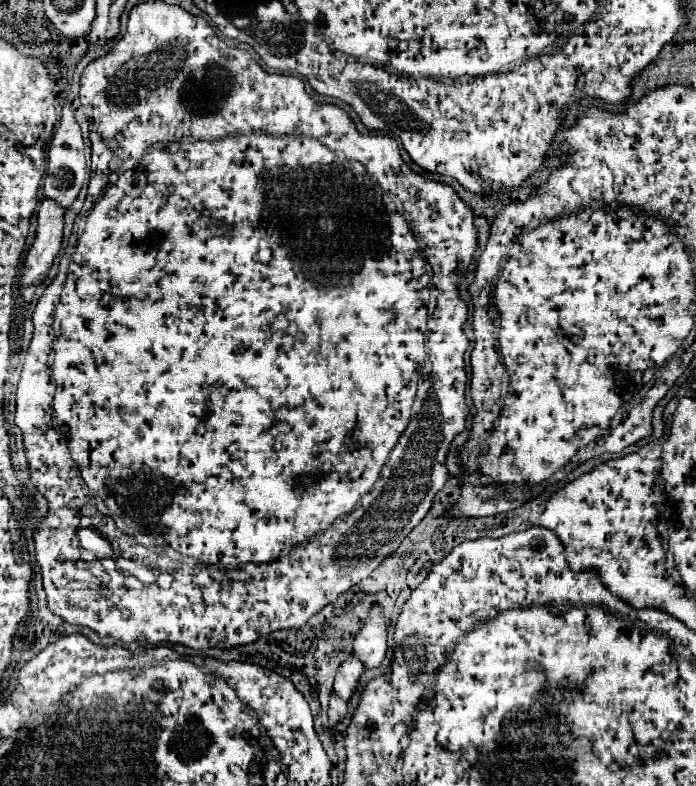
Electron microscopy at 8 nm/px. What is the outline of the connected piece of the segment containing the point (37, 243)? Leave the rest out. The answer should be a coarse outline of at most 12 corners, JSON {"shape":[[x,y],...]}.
{"shape":[[38,207],[36,239],[26,255],[22,285],[42,283],[62,247],[64,207]]}

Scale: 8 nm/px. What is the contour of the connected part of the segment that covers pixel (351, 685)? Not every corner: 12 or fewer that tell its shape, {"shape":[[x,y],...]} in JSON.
{"shape":[[350,655],[338,669],[334,693],[350,701],[364,667]]}

